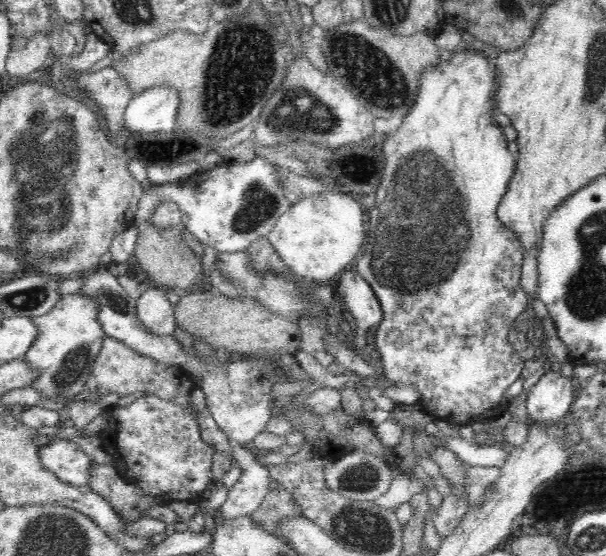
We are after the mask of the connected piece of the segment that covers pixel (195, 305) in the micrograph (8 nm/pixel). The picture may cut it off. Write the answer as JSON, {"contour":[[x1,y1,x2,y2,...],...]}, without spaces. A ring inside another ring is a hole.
{"contour":[[199,290,182,293,173,307,177,326,186,330,194,339,201,338,216,350,223,348,227,355,273,358,282,354,295,355,299,351,299,325,270,312,253,298,241,296,232,299,218,291]]}

